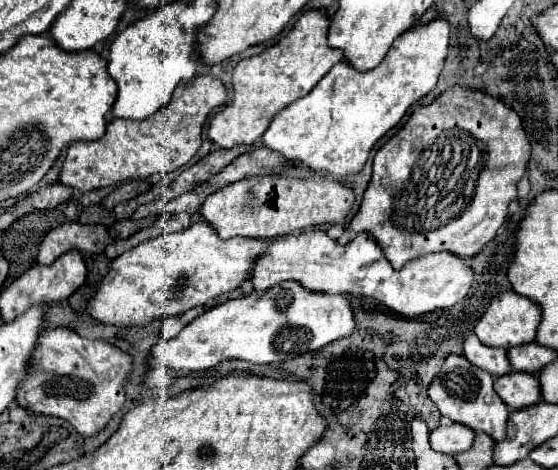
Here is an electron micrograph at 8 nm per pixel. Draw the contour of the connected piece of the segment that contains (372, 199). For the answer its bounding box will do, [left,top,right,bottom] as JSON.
[337,86,531,268]

